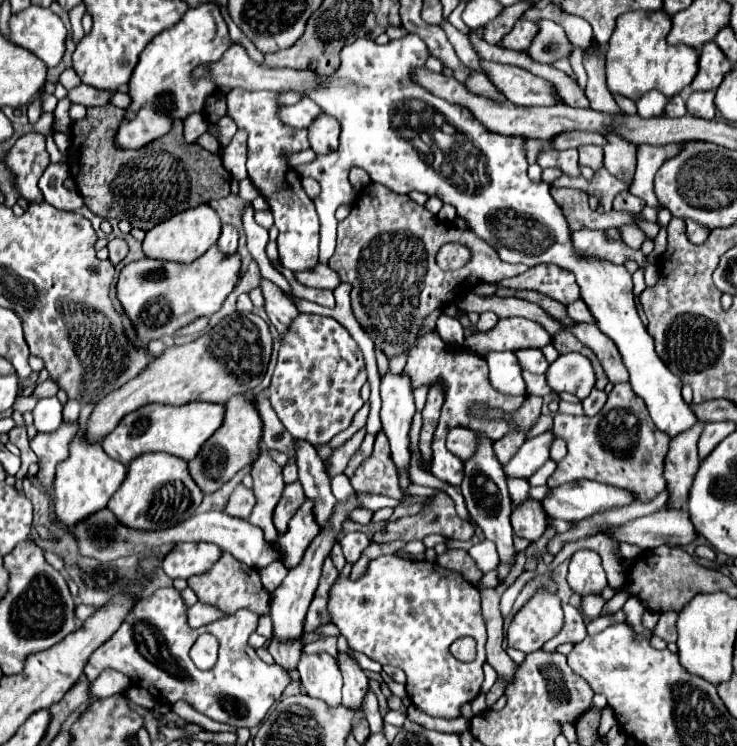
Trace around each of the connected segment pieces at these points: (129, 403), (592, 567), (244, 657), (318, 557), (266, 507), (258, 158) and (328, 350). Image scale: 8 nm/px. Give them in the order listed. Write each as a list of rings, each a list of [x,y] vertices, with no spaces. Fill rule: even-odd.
[[[239,312],[223,318],[209,334],[203,334],[195,342],[183,346],[171,346],[167,354],[155,358],[145,370],[141,370],[125,386],[107,394],[95,404],[87,420],[87,442],[99,442],[103,436],[115,430],[123,416],[135,412],[141,406],[159,402],[165,406],[183,406],[197,400],[225,404],[235,394],[249,394],[261,384],[271,358],[273,340],[269,326],[253,312]]]
[[[577,550],[571,556],[567,582],[577,594],[595,594],[607,586],[601,556],[593,550]]]
[[[159,588],[149,598],[139,598],[125,616],[121,628],[91,654],[85,664],[85,676],[93,682],[105,668],[113,668],[123,672],[131,684],[145,688],[159,702],[173,704],[185,700],[211,720],[249,720],[227,724],[235,728],[257,726],[291,682],[283,668],[265,664],[247,642],[257,628],[259,616],[249,610],[239,610],[223,620],[191,628],[185,612],[185,600],[175,588]],[[205,632],[211,632],[219,640],[219,660],[207,672],[197,670],[189,658],[191,642]]]
[[[353,492],[345,502],[337,502],[335,508],[333,508],[333,514],[327,522],[327,526],[313,538],[311,546],[307,548],[303,560],[289,570],[287,578],[283,580],[283,584],[271,594],[271,612],[269,616],[273,618],[273,634],[281,640],[293,640],[293,638],[299,638],[303,634],[303,618],[305,618],[305,612],[307,612],[307,606],[311,604],[311,598],[317,590],[317,582],[321,578],[321,568],[323,568],[323,560],[327,558],[327,554],[331,552],[333,544],[337,542],[337,536],[343,528],[343,522],[349,520],[349,512],[361,508],[361,502],[359,502],[359,494]]]
[[[263,442],[259,444],[259,456],[253,462],[251,476],[253,476],[253,490],[255,490],[257,504],[251,512],[249,522],[259,526],[265,532],[265,538],[269,542],[277,542],[277,530],[273,526],[271,514],[283,494],[285,482],[281,476],[281,466],[271,458],[271,454],[263,446]]]
[[[231,90],[227,94],[227,116],[231,116],[239,130],[247,132],[247,172],[255,188],[267,200],[269,210],[275,218],[275,226],[279,230],[277,248],[279,260],[285,268],[293,272],[311,270],[319,262],[320,222],[315,212],[313,200],[305,194],[301,186],[301,176],[289,166],[287,154],[307,150],[309,148],[309,134],[307,130],[297,130],[281,122],[277,110],[279,96],[283,92],[263,90],[263,100],[257,92],[247,90]]]
[[[299,314],[283,332],[277,366],[267,392],[285,430],[293,438],[321,446],[345,430],[355,412],[365,404],[359,396],[365,382],[363,354],[349,330],[331,316]]]

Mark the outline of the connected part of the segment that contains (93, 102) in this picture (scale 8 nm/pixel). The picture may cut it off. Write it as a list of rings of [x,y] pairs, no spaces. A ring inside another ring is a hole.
[[[79,84],[77,88],[69,90],[69,98],[71,102],[83,104],[83,106],[105,106],[111,102],[111,96],[115,94],[115,90],[97,90],[93,86],[87,84]]]

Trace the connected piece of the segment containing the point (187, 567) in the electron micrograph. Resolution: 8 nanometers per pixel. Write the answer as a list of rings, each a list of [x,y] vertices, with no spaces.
[[[181,542],[165,556],[163,570],[169,578],[189,578],[209,570],[219,554],[221,548],[211,542]]]

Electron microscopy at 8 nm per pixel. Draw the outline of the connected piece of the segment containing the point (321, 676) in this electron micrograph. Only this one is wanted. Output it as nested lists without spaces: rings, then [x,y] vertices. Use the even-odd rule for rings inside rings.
[[[301,654],[297,670],[301,674],[303,690],[309,696],[321,698],[331,706],[339,706],[343,682],[337,660],[331,654]]]

